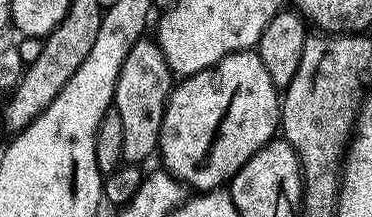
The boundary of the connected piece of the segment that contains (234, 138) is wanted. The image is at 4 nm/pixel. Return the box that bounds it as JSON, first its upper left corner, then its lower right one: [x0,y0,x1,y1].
[158,49,281,192]

